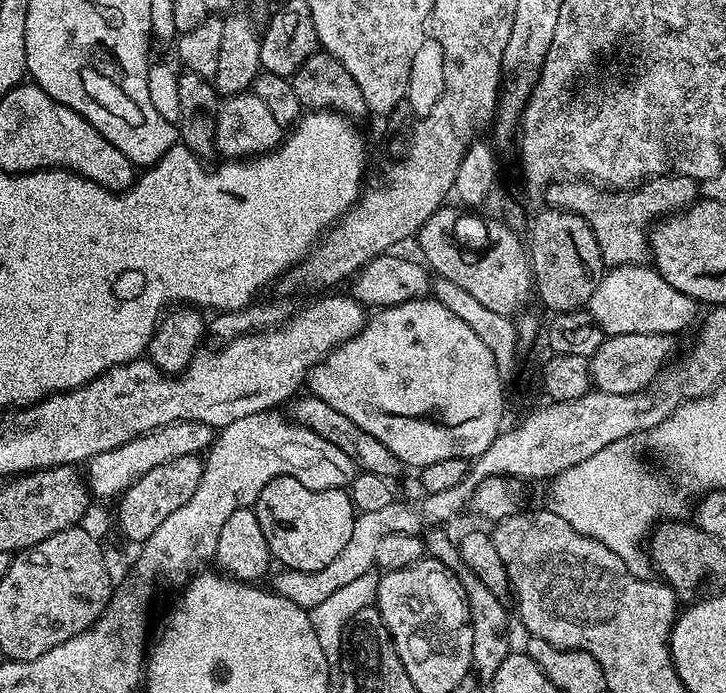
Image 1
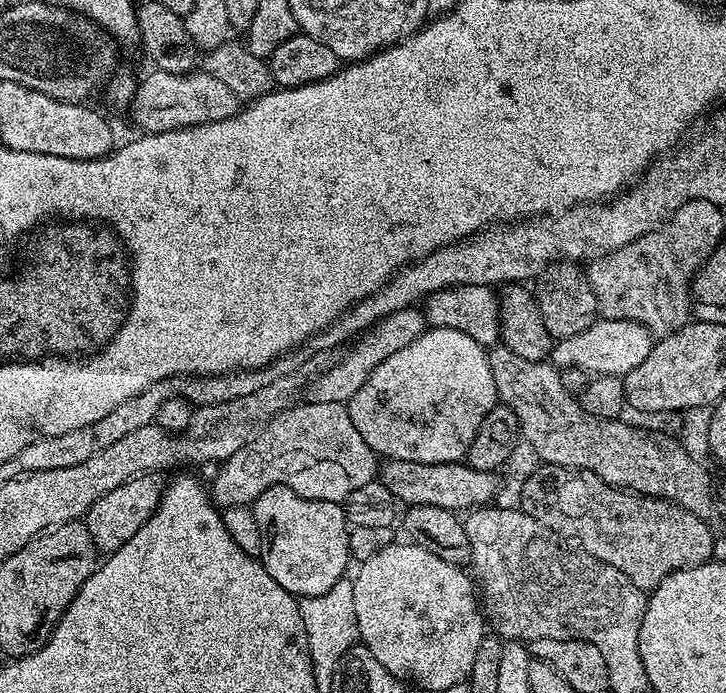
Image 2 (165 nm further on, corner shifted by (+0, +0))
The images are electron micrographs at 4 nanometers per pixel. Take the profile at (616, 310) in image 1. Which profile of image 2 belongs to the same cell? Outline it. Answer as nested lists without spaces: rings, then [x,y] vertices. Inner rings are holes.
[[[598,318],[595,323],[583,331],[565,340],[555,341],[551,363],[556,368],[577,368],[589,374],[623,377],[650,354],[655,339],[648,328],[632,320]]]

